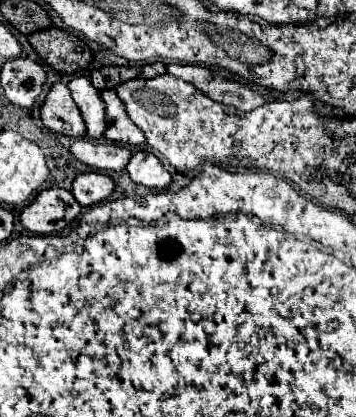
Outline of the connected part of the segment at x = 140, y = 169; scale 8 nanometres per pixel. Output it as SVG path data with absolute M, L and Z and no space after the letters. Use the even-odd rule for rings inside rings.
M145 150L133 154L133 162L127 166L127 174L135 184L143 184L155 190L167 190L173 182L171 174L163 168L159 158Z

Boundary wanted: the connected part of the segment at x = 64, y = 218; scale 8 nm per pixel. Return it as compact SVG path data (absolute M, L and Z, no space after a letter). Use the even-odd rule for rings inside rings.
M51 188L43 190L33 204L21 210L21 224L35 234L55 234L77 220L79 212L81 204L69 190Z

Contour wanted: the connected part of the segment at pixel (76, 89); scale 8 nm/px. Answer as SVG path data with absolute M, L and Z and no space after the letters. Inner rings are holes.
M87 76L73 78L69 82L69 90L87 122L87 138L103 138L107 128L107 116L101 90L97 90Z

